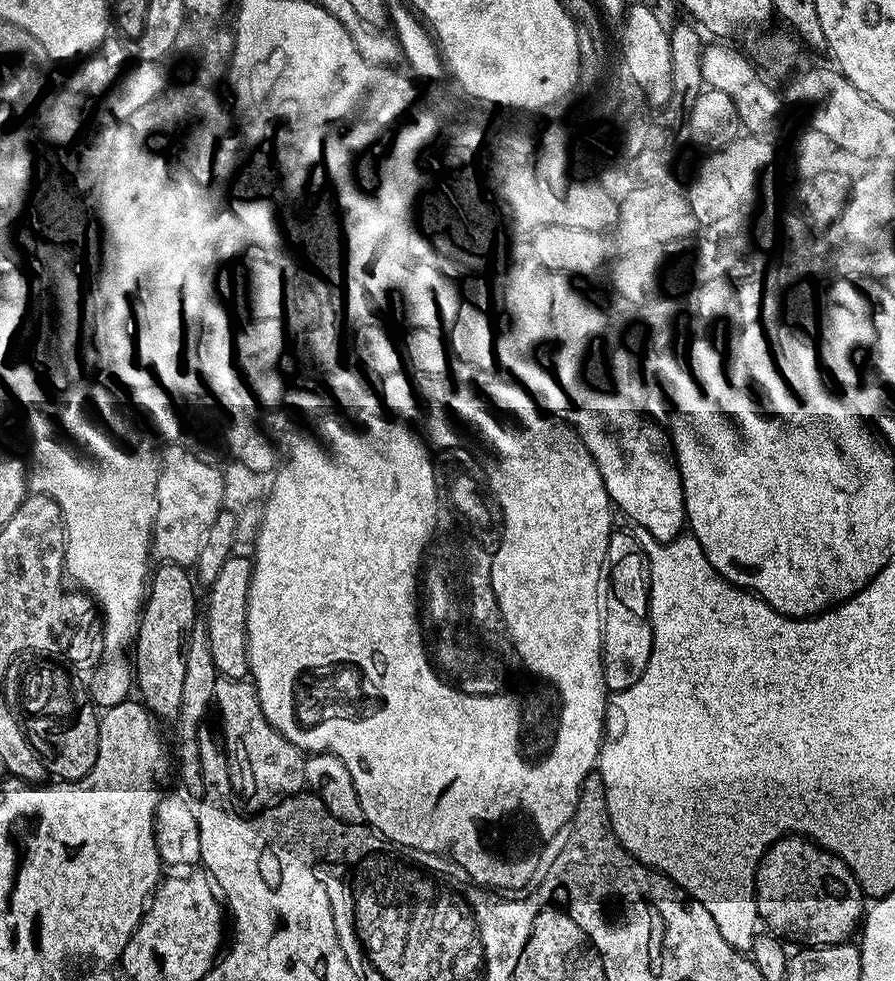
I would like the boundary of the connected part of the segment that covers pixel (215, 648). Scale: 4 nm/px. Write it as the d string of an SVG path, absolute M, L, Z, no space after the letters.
M233 554L228 557L226 566L218 570L218 578L207 589L208 592L208 641L210 654L214 654L216 671L221 677L242 680L248 671L248 631L246 630L246 610L248 591L252 577L252 560L249 557Z

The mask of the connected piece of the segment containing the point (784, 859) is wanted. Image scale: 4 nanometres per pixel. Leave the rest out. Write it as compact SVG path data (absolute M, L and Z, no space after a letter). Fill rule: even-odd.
M791 834L782 837L772 844L760 860L760 868L756 872L756 916L764 919L764 924L768 927L765 929L777 937L789 936L792 940L804 940L800 942L812 946L843 944L851 937L848 935L852 931L857 931L865 908L866 897L842 858L819 848L805 837Z

